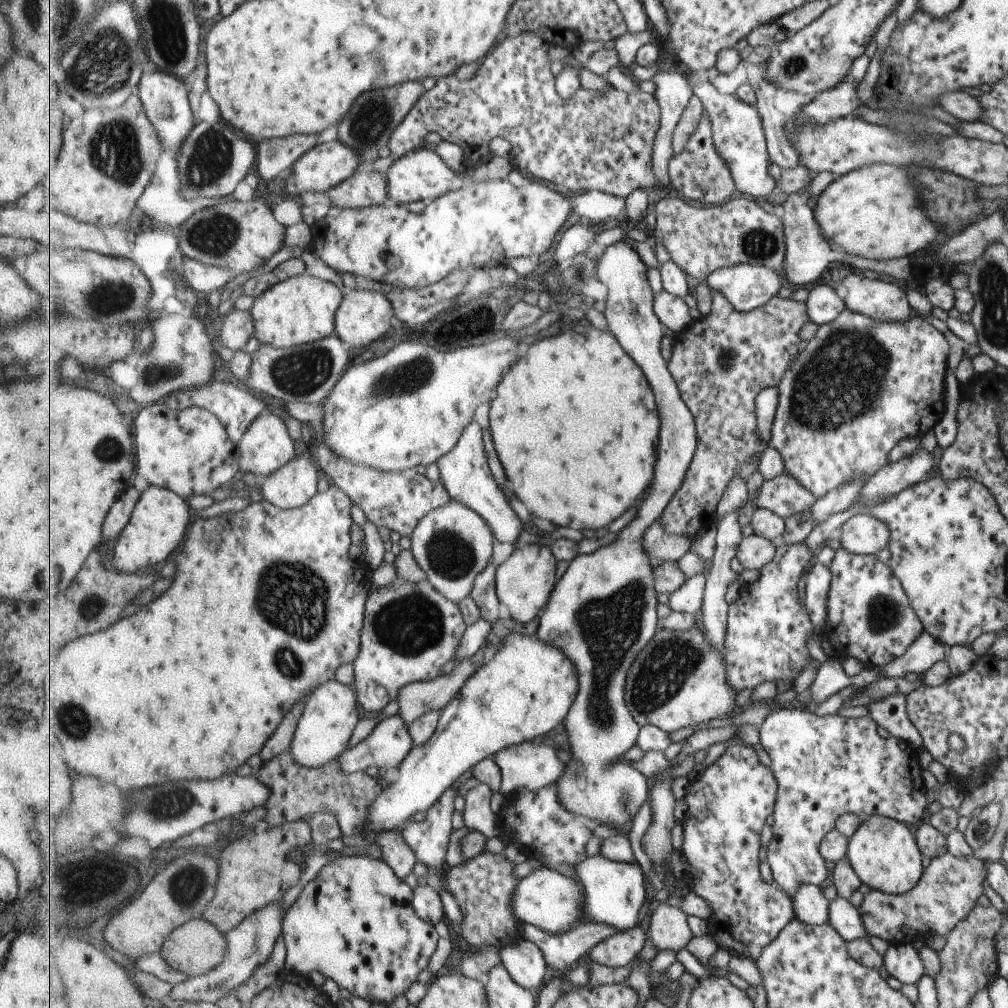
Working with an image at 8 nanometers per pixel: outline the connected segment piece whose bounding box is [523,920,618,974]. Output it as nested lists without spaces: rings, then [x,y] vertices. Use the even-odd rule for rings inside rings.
[[[587,920],[558,935],[547,934],[546,930],[532,924],[523,925],[523,938],[540,946],[548,966],[557,970],[559,974],[573,974],[577,962],[583,956],[589,956],[598,942],[617,933],[616,926]]]

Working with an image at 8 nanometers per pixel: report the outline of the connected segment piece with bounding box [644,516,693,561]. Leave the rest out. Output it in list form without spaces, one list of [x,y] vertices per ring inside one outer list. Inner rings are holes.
[[[662,516],[655,521],[644,535],[644,547],[655,558],[677,561],[691,550],[693,540],[686,536],[673,536],[665,532]]]

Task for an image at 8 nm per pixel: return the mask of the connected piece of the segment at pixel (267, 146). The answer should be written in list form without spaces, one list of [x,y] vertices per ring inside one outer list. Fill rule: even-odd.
[[[289,135],[286,139],[263,139],[255,143],[256,175],[273,180],[277,174],[293,168],[298,160],[317,145],[318,135]]]

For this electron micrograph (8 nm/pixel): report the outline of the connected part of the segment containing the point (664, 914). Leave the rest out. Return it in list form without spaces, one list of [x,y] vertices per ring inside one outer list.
[[[665,902],[653,906],[647,934],[659,950],[665,948],[676,953],[689,944],[693,932],[689,928],[687,915],[681,907]]]

